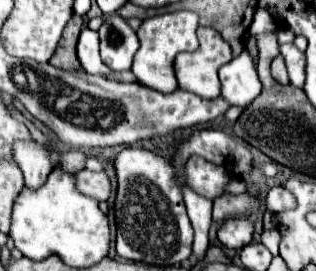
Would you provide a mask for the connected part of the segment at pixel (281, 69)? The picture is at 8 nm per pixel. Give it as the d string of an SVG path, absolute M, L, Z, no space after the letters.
M276 56L276 58L272 60L270 70L272 70L272 78L274 78L276 82L280 82L280 84L288 84L288 82L290 82L290 80L288 80L288 72L286 72L286 64L284 64L284 58L282 58L282 56Z

